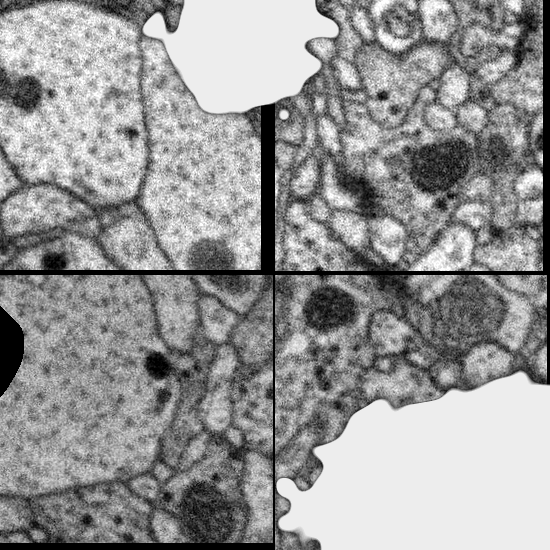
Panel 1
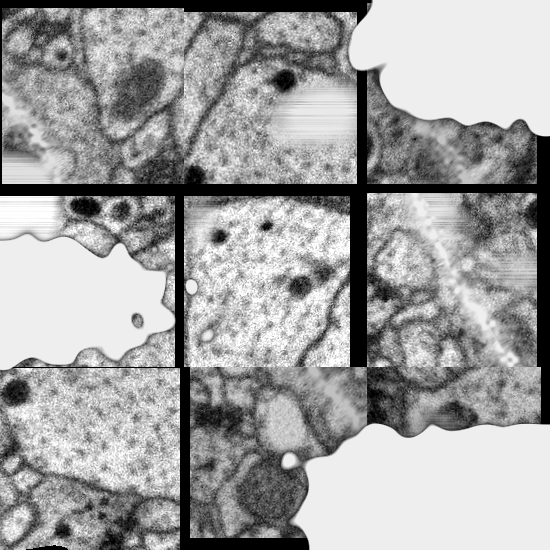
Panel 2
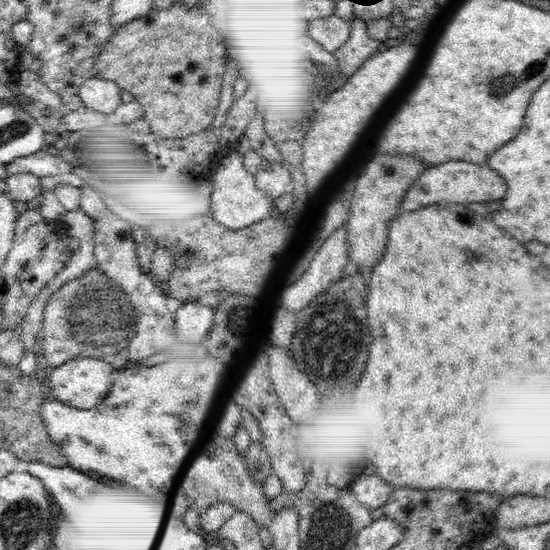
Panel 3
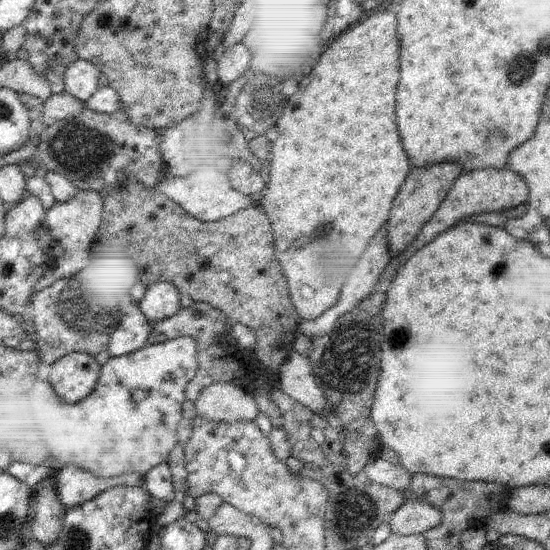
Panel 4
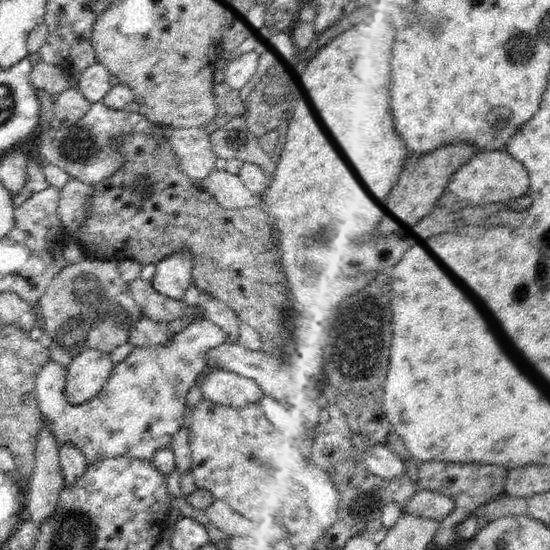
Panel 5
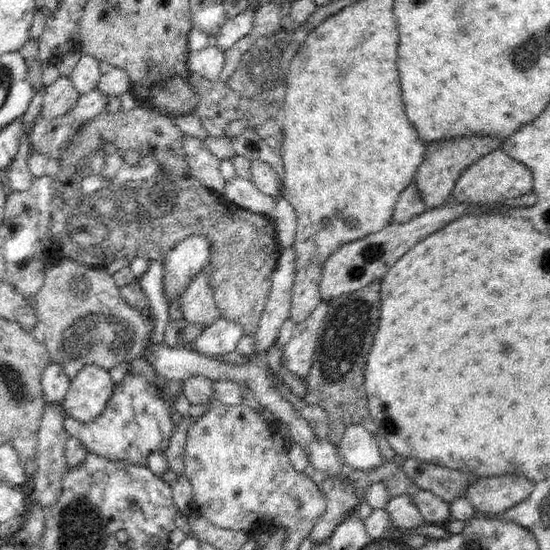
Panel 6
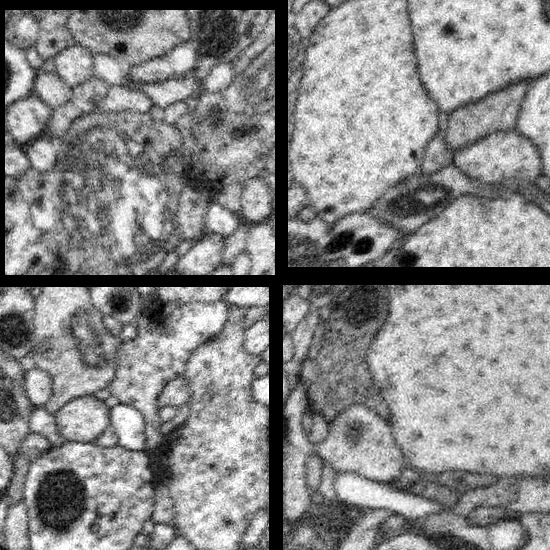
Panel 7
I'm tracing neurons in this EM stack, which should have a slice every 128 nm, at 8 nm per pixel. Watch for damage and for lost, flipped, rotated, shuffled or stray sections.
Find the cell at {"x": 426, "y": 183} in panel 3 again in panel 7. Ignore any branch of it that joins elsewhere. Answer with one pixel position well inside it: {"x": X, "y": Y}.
{"x": 503, "y": 157}

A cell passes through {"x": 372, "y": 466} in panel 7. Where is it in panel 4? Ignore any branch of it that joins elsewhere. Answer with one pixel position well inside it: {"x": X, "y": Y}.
{"x": 381, "y": 472}

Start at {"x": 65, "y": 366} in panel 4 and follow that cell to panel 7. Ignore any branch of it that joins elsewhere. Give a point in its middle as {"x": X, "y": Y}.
{"x": 84, "y": 418}

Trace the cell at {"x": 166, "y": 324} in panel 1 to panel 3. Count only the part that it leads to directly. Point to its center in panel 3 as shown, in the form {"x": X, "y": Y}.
{"x": 376, "y": 200}

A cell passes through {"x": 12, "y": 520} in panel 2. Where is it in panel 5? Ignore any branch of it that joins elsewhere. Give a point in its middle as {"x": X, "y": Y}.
{"x": 438, "y": 507}

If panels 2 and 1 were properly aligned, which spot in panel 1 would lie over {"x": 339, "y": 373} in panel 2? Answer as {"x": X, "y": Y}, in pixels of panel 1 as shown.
{"x": 378, "y": 209}

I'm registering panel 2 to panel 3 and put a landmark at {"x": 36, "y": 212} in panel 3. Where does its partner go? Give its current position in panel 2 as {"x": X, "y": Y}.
{"x": 206, "y": 407}

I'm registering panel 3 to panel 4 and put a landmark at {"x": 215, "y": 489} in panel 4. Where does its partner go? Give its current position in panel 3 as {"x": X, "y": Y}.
{"x": 212, "y": 500}

